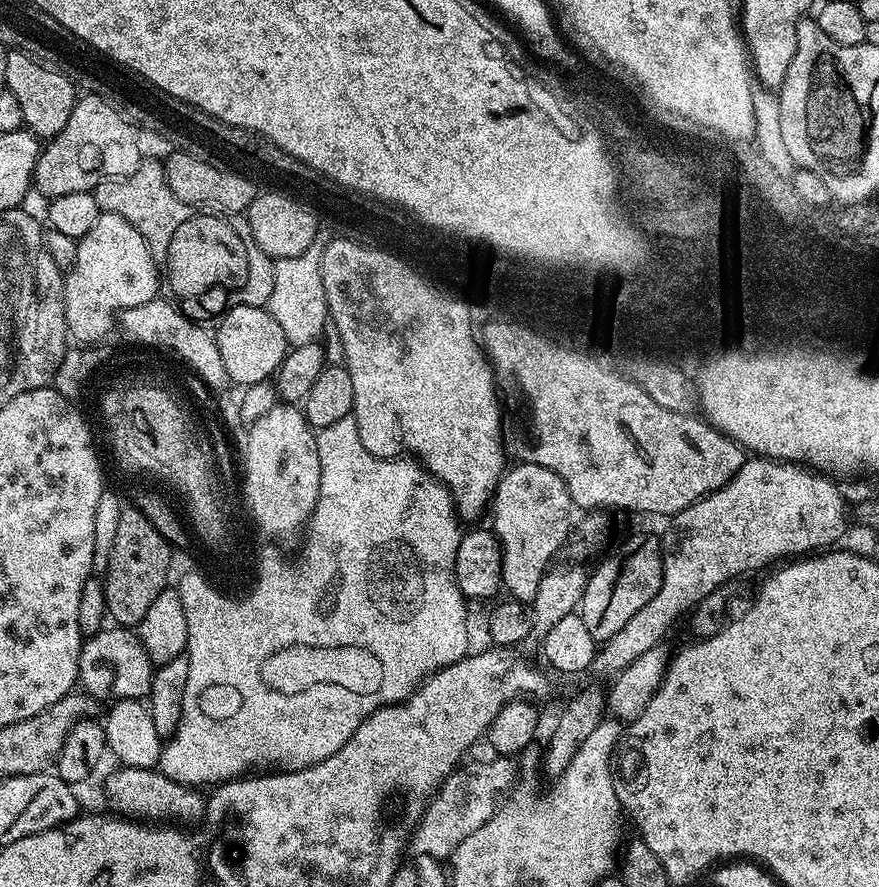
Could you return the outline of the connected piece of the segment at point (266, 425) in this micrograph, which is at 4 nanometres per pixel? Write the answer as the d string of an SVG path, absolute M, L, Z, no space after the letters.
M277 402L247 429L242 496L256 524L268 536L292 536L312 518L320 493L316 432L299 407Z

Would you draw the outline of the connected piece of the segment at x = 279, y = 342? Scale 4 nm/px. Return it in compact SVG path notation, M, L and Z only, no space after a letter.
M234 306L223 313L221 320L224 321L221 322L220 329L215 329L214 335L229 381L233 385L247 386L275 377L290 347L282 327L278 326L268 308Z

